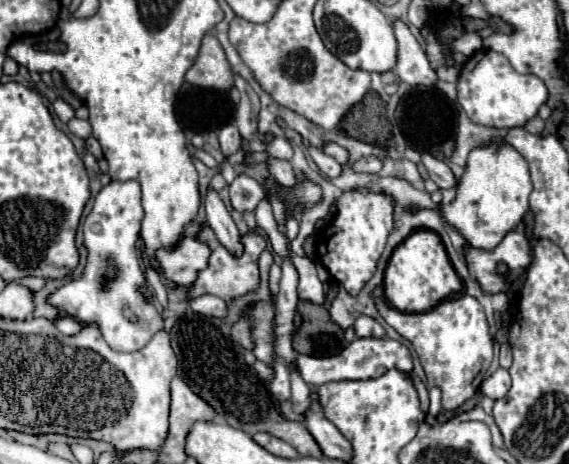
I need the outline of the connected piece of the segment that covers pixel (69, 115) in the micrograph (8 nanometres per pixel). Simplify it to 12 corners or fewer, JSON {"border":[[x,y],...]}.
{"border":[[61,98],[53,103],[54,114],[61,122],[75,116],[73,108]]}

